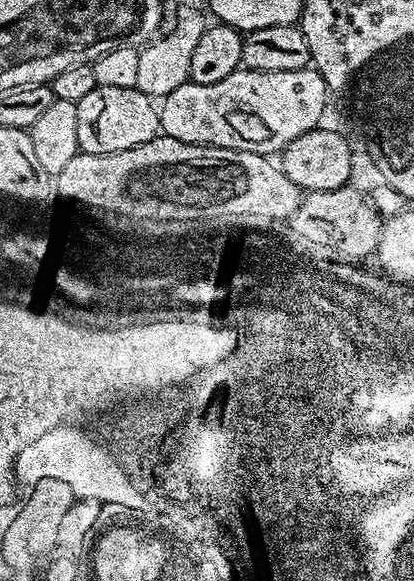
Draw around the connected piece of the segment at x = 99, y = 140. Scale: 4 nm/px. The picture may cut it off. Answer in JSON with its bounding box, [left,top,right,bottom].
[75,85,159,154]

